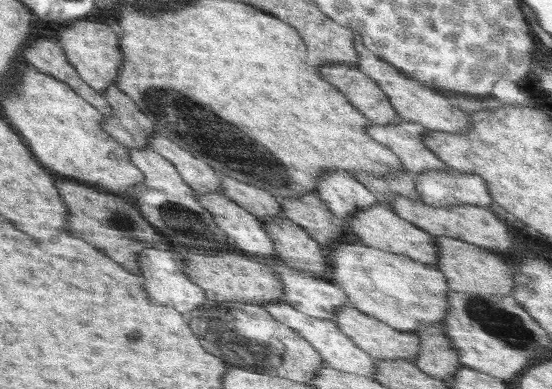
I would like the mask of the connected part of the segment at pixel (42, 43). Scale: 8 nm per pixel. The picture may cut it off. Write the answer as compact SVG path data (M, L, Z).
M43 37L26 45L20 60L37 68L42 74L57 78L70 86L83 100L94 106L102 114L111 114L107 99L79 77L75 67L67 61L65 51L56 39Z

